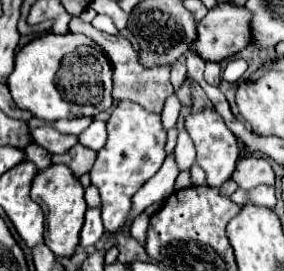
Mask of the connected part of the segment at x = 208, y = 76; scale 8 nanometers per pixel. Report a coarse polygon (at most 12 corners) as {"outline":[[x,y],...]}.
{"outline":[[215,62],[205,64],[205,80],[219,86],[221,68]]}

